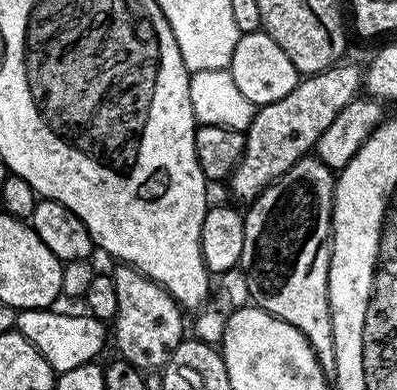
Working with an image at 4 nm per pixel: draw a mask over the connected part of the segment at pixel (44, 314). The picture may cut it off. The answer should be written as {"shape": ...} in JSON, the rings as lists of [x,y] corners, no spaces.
{"shape":[[[24,308],[16,314],[16,330],[37,348],[46,359],[46,363],[50,365],[52,371],[56,374],[71,372],[75,368],[80,368],[81,365],[94,362],[97,356],[103,349],[105,341],[109,339],[109,331],[105,329],[106,324],[97,318],[93,318],[86,313],[80,315],[71,315],[69,313],[59,313],[56,309],[46,308]]]}

